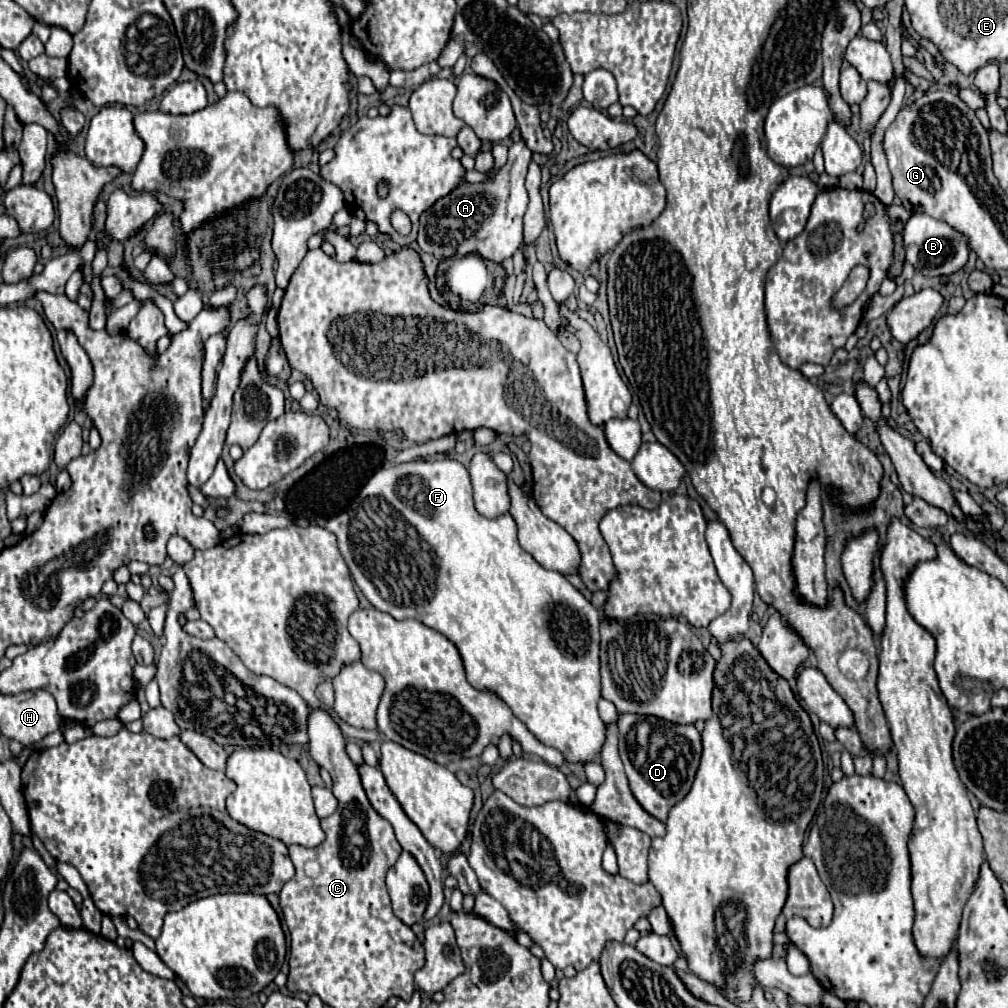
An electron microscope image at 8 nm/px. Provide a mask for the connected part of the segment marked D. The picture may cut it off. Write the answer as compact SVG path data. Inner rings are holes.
M633 713L619 715L617 725L619 755L623 759L631 791L647 813L651 813L659 821L665 821L669 809L689 793L695 781L703 751L701 733L695 729L695 725L675 725L659 717L645 717ZM641 747L645 747L645 753L641 753Z

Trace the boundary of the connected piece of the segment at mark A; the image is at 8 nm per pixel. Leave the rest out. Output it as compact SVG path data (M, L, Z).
M517 141L509 147L507 163L495 171L487 183L461 183L451 193L437 199L427 211L421 213L417 237L419 247L437 259L479 253L487 261L503 263L513 257L523 241L523 215L529 205L525 189L529 161L531 151Z

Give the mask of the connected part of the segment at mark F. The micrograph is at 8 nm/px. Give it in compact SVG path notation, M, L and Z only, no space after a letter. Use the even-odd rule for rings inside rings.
M415 459L409 463L393 465L389 469L377 471L361 489L357 495L357 511L345 511L341 515L335 515L331 519L315 519L317 525L333 531L339 541L339 549L351 569L351 577L361 589L361 593L367 597L367 601L383 611L393 615L395 619L417 619L423 625L443 633L449 641L453 641L463 657L465 673L469 683L479 691L491 691L495 693L507 707L521 719L527 729L547 747L555 747L563 751L563 757L571 763L591 763L595 761L595 755L599 757L601 747L605 743L605 723L599 717L597 701L601 699L600 678L600 613L595 609L561 573L543 569L533 555L529 555L517 539L517 525L509 513L505 513L499 519L487 519L473 507L473 493L471 493L471 479L469 471L455 459L437 459L437 461L423 461Z

